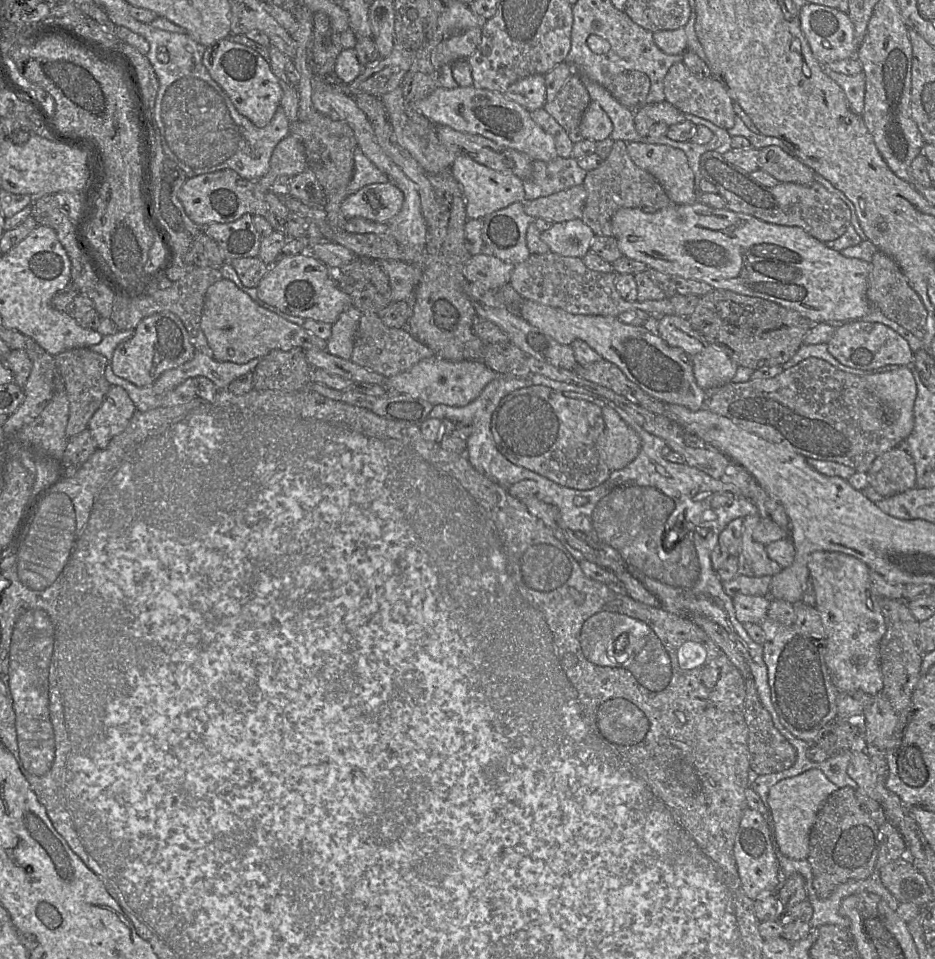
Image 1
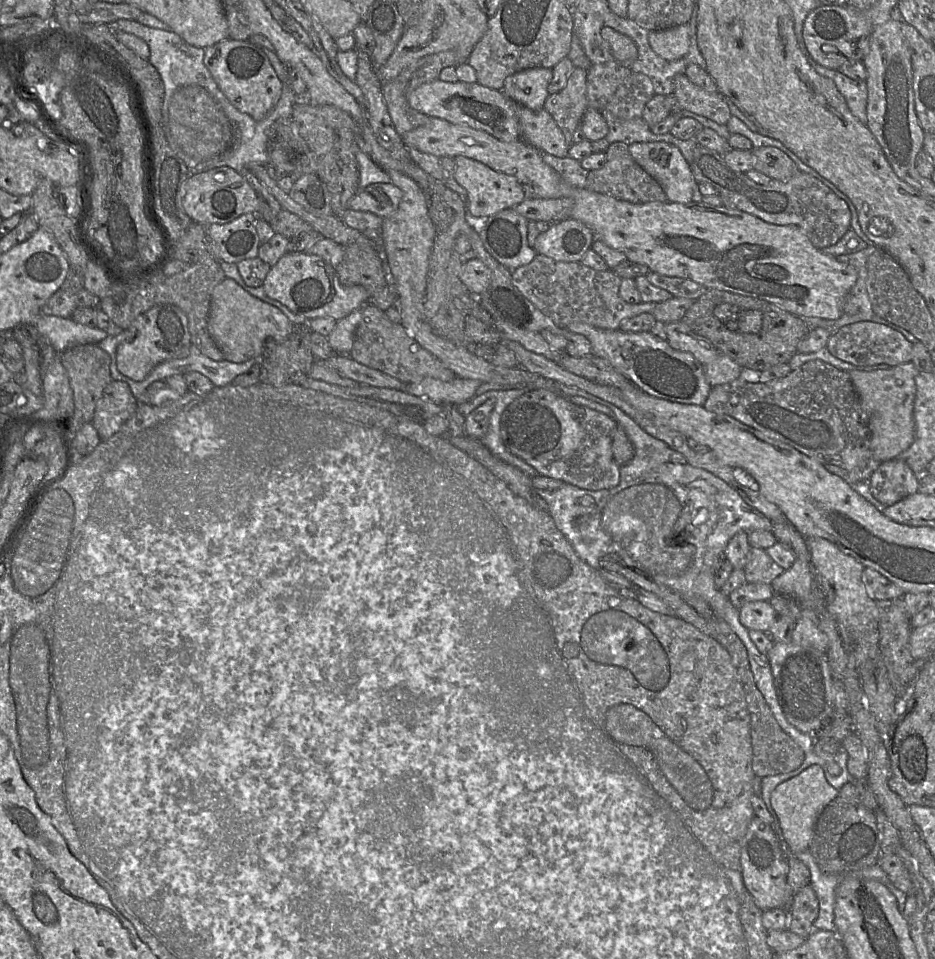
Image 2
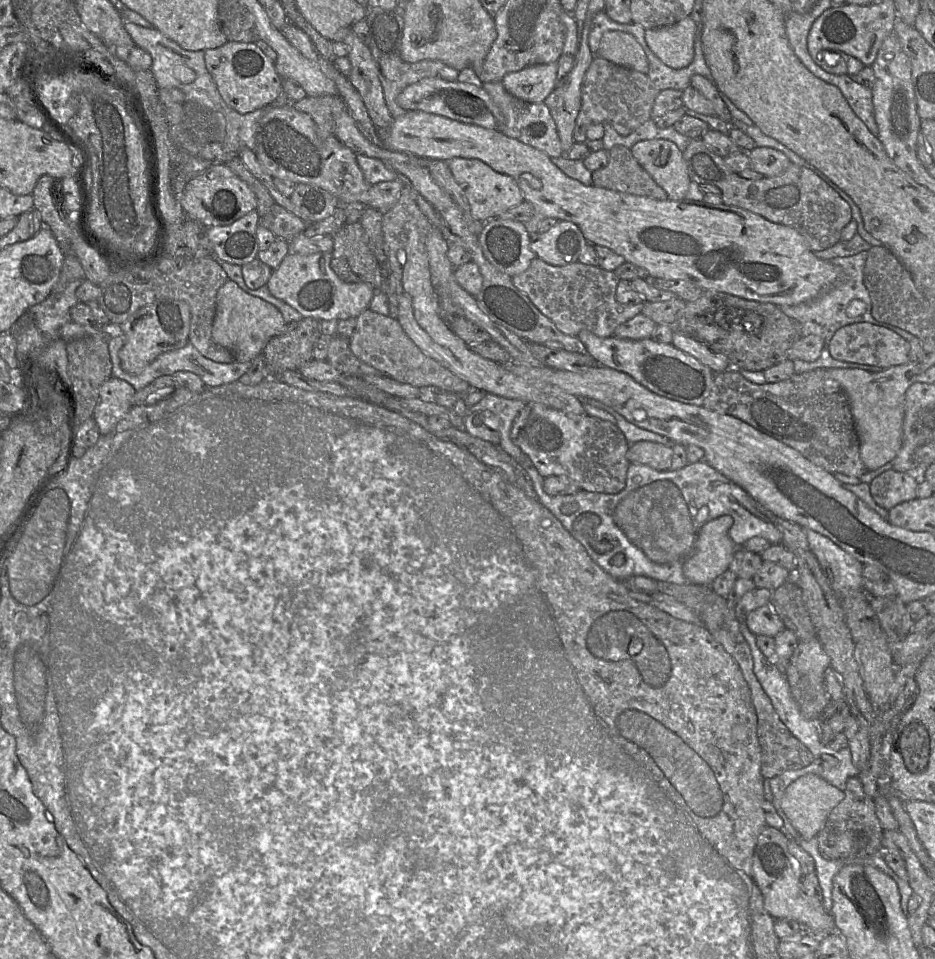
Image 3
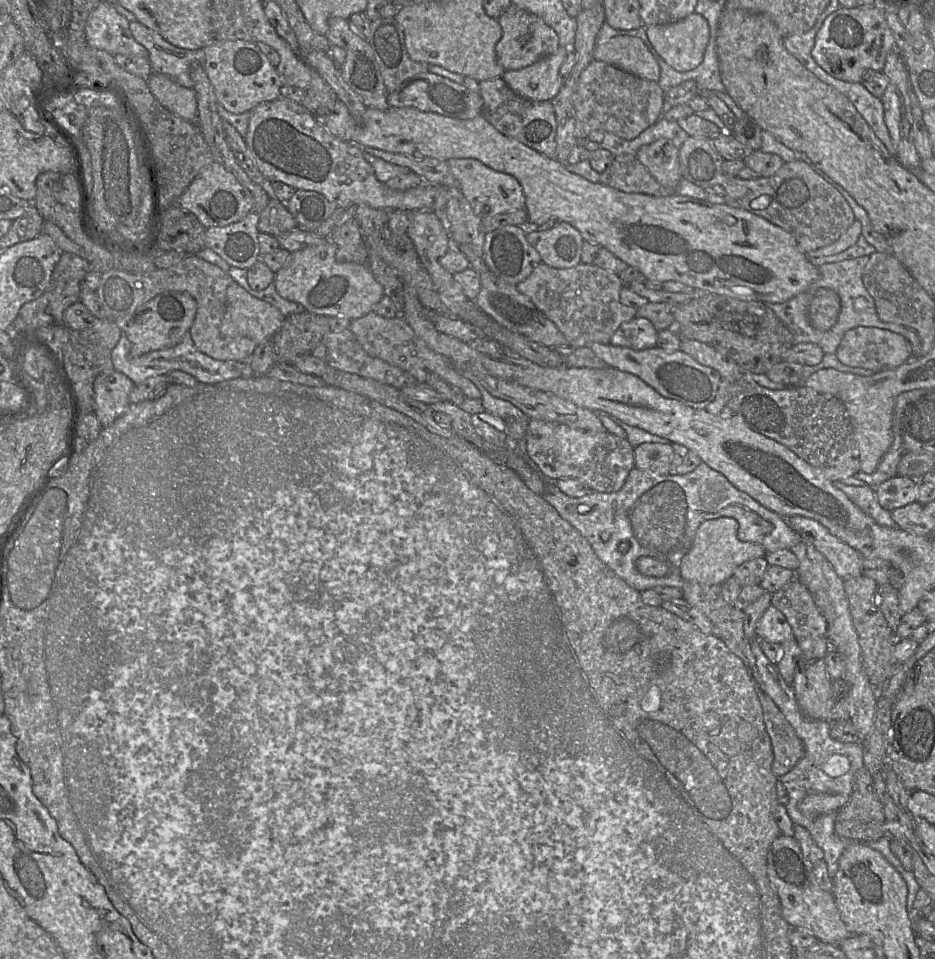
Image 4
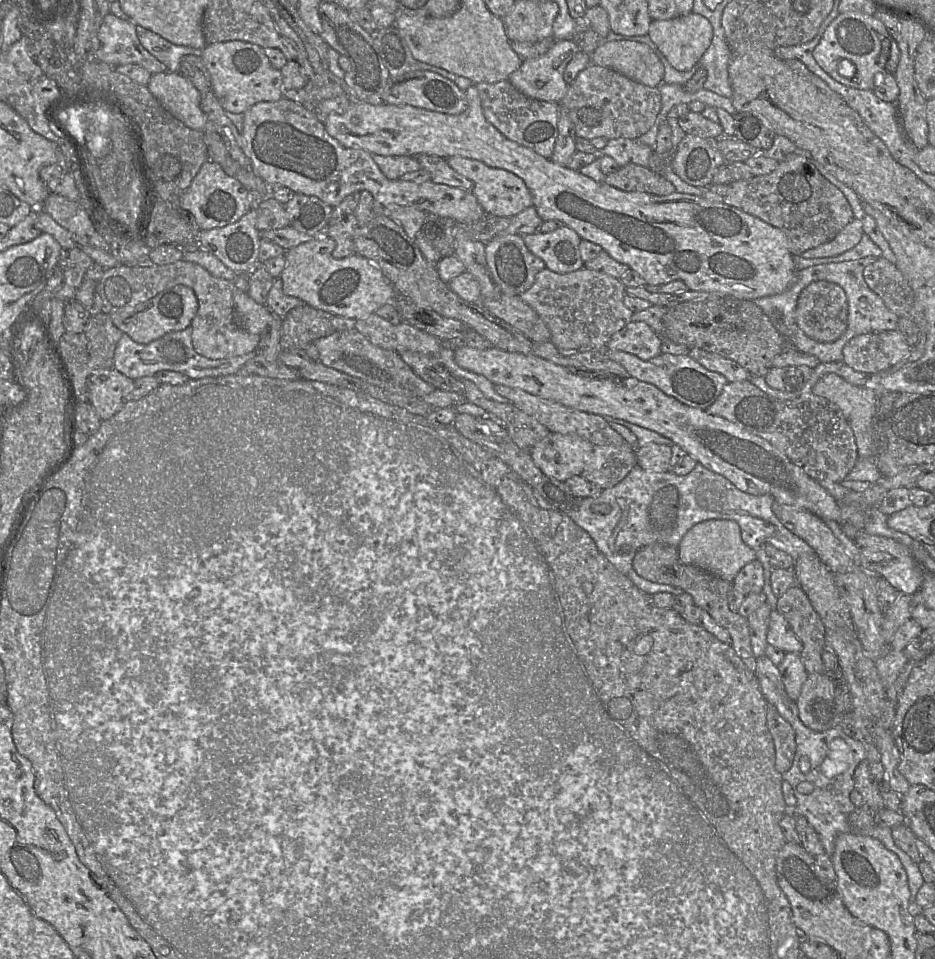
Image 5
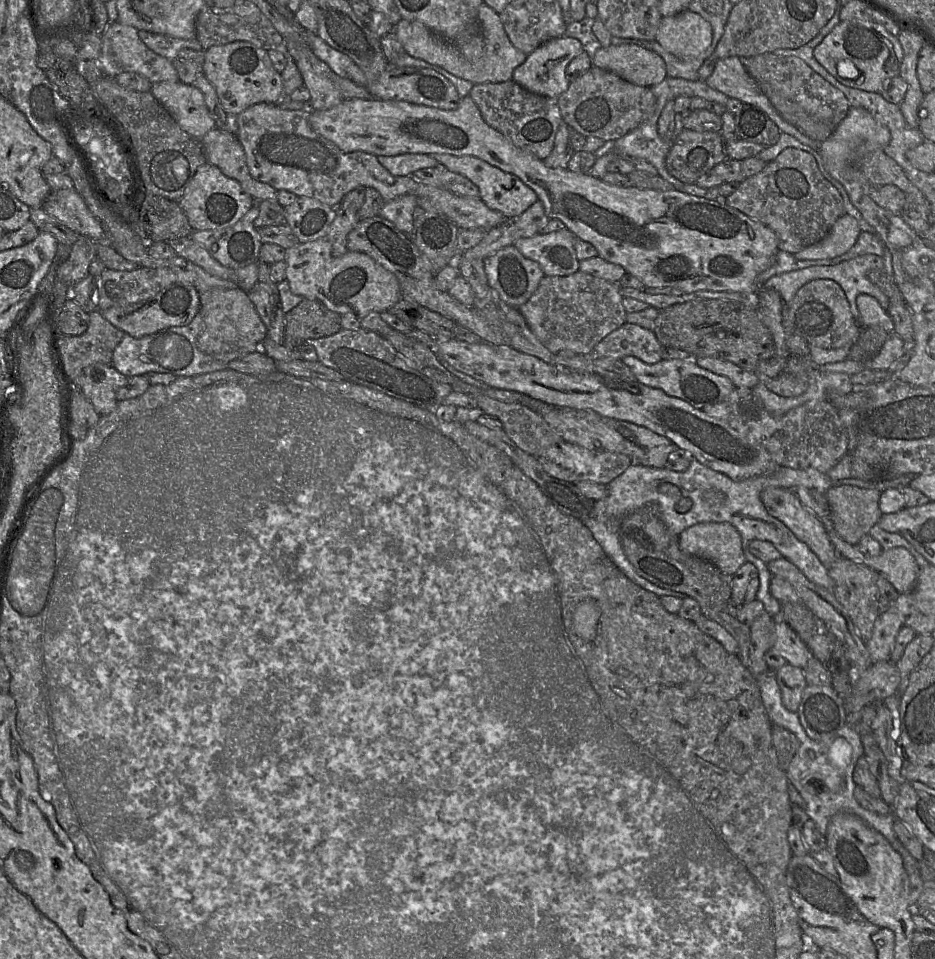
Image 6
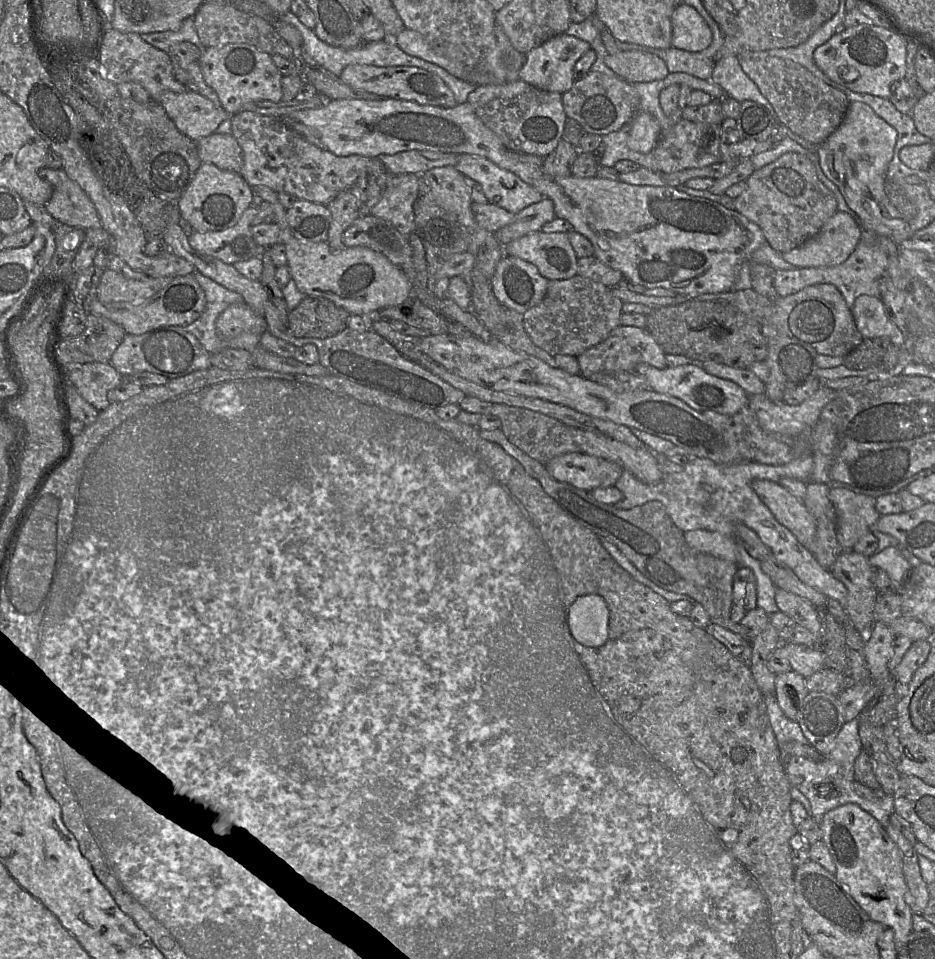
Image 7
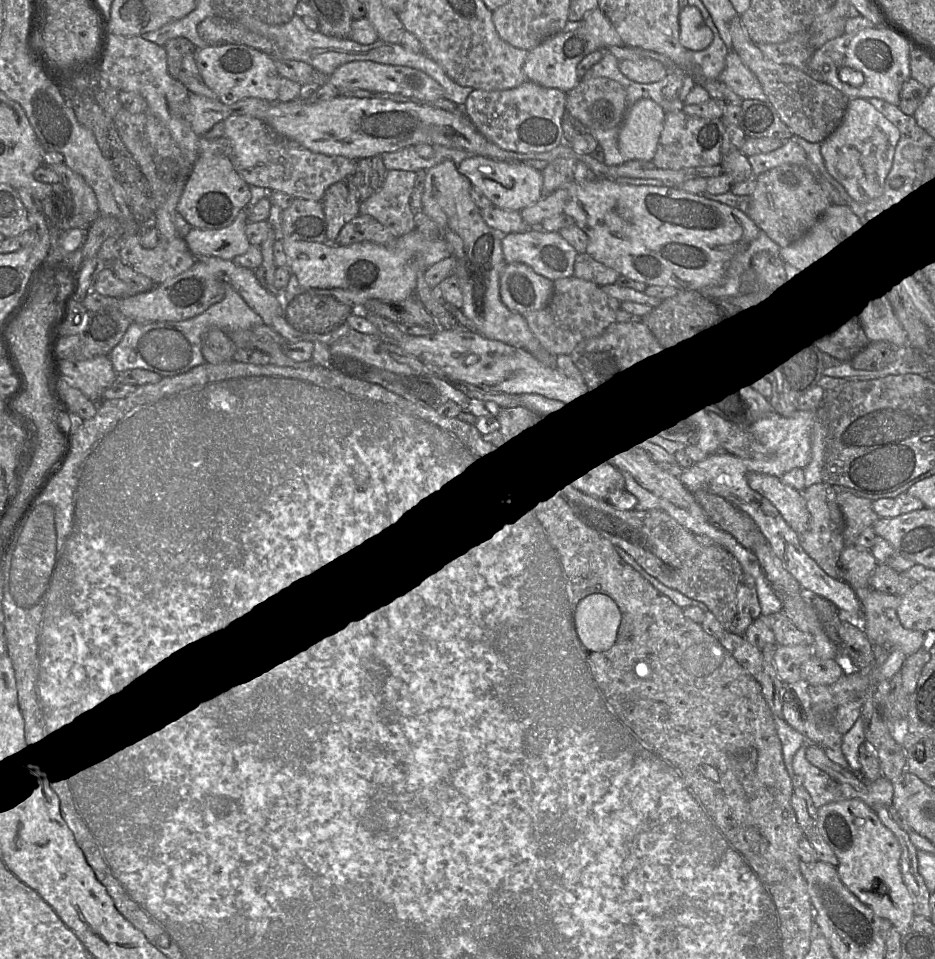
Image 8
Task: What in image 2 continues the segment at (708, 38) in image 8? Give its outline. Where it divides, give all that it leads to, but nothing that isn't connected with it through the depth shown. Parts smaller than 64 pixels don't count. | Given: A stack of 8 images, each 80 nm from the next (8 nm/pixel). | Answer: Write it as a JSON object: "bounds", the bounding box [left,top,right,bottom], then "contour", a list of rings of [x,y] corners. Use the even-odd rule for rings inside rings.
{"bounds":[648,25,690,61],"contour":[[[689,25],[650,31],[648,41],[652,50],[667,61],[683,58],[690,46]]]}

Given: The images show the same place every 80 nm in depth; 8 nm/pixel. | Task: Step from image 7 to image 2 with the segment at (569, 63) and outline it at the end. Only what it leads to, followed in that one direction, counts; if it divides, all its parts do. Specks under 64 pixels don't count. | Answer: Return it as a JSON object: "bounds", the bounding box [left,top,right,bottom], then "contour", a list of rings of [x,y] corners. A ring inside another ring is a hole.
{"bounds":[503,68,552,110],"contour":[[[552,68],[525,69],[505,79],[503,93],[524,107],[540,110],[550,95],[548,85],[552,77]]]}

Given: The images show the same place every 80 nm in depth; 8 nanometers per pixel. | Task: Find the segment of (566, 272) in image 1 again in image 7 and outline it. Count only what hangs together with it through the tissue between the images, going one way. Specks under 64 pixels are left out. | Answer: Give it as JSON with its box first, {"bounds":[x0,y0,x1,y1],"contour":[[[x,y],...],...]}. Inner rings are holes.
{"bounds":[523,274,623,357],"contour":[[[576,274],[569,279],[550,280],[543,300],[523,314],[524,326],[532,341],[550,355],[578,357],[620,325],[623,304],[609,287]]]}

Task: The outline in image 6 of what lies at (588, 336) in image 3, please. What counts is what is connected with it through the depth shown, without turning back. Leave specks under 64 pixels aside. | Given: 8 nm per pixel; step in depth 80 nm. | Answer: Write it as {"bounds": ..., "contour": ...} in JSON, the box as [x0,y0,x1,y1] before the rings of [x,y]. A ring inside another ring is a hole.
{"bounds":[622,356,736,409],"contour":[[[626,356],[622,361],[630,367],[641,384],[662,389],[668,395],[681,398],[698,409],[725,401],[736,387],[728,377],[700,367],[694,360],[662,359],[658,363],[647,364],[634,356]]]}

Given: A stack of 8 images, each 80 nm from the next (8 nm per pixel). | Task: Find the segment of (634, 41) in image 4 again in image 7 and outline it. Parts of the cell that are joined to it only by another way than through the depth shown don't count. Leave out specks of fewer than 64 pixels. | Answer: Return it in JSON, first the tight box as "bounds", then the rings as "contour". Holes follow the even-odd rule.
{"bounds":[603,50,669,83],"contour":[[[638,50],[608,53],[603,60],[618,77],[629,83],[662,80],[669,74],[666,63],[657,55]]]}

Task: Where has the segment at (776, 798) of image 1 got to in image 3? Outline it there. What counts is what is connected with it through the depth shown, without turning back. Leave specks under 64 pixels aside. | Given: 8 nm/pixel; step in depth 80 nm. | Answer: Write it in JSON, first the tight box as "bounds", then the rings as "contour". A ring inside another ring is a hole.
{"bounds":[781,774,844,840],"contour":[[[806,774],[796,779],[786,788],[781,799],[781,808],[799,834],[800,839],[809,840],[817,837],[830,812],[844,797],[844,791],[831,785],[822,777],[815,774]]]}

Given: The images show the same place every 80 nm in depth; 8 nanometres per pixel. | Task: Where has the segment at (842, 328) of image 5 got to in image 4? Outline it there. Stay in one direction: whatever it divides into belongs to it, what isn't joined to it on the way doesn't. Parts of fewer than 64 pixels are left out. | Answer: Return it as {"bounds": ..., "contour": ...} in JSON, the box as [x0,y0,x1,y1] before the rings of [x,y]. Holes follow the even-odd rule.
{"bounds":[809,288,841,331],"contour":[[[820,288],[814,294],[809,306],[809,321],[819,331],[830,330],[837,322],[841,309],[838,294],[828,288]]]}

